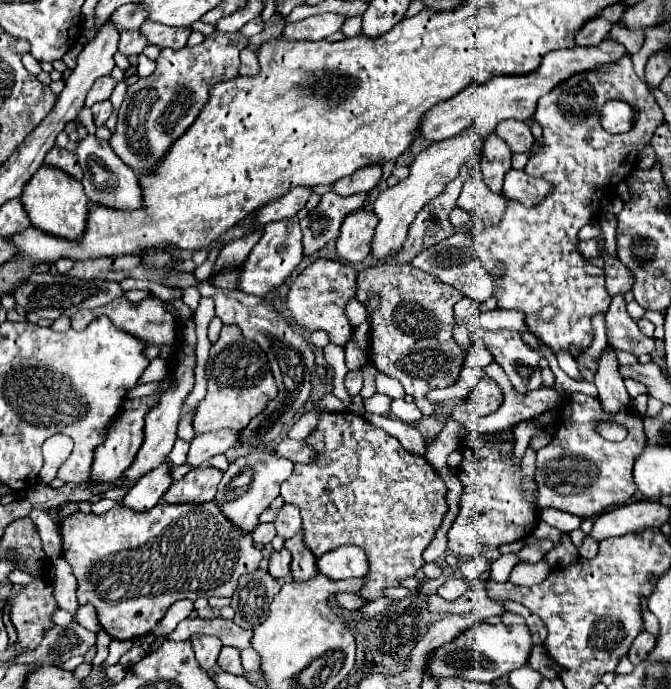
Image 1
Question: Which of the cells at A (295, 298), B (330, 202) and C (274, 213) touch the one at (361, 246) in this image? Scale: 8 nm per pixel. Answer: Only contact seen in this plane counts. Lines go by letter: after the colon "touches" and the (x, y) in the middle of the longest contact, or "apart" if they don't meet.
A: touches (346, 262)
B: touches (343, 221)
C: apart

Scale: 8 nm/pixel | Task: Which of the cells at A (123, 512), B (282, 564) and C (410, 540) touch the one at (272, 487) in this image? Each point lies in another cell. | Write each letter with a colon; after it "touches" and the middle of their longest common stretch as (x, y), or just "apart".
A: touches (229, 518)
B: apart
C: touches (285, 479)

